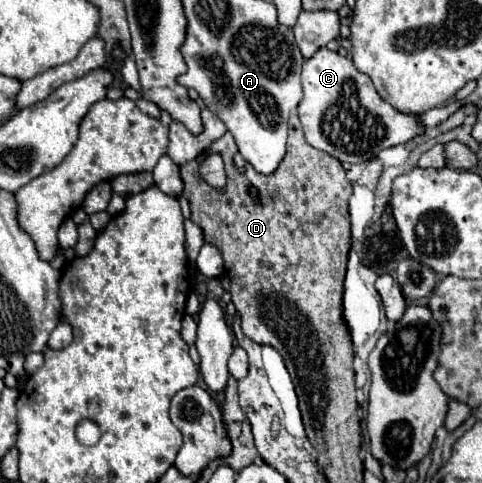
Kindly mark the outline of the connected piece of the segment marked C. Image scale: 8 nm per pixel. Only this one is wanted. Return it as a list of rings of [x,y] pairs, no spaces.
[[[327,47],[319,49],[303,63],[301,83],[303,99],[299,103],[299,119],[305,131],[305,139],[315,149],[325,151],[341,163],[369,161],[381,149],[407,143],[425,131],[419,115],[393,109],[375,91],[373,81],[355,69],[349,57],[341,57]]]

